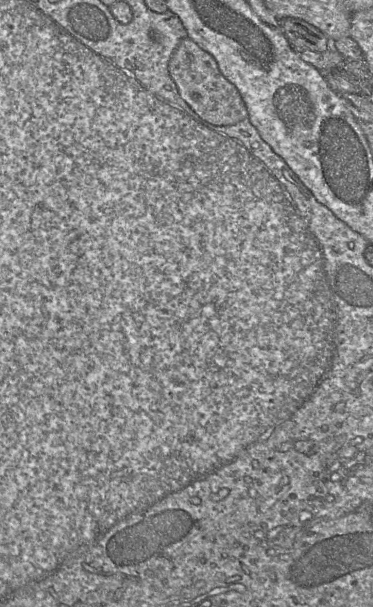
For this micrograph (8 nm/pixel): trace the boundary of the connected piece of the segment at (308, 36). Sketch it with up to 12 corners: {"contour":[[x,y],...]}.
{"contour":[[283,18],[279,25],[289,43],[325,52],[331,41],[301,19]]}

